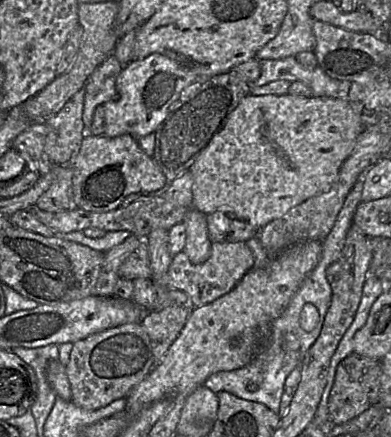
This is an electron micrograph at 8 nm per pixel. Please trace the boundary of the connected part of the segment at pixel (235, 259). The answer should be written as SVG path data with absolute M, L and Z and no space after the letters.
M212 242L211 255L204 263L193 263L185 251L173 256L166 274L166 286L184 291L193 307L202 307L229 293L253 266L254 256L246 242Z

